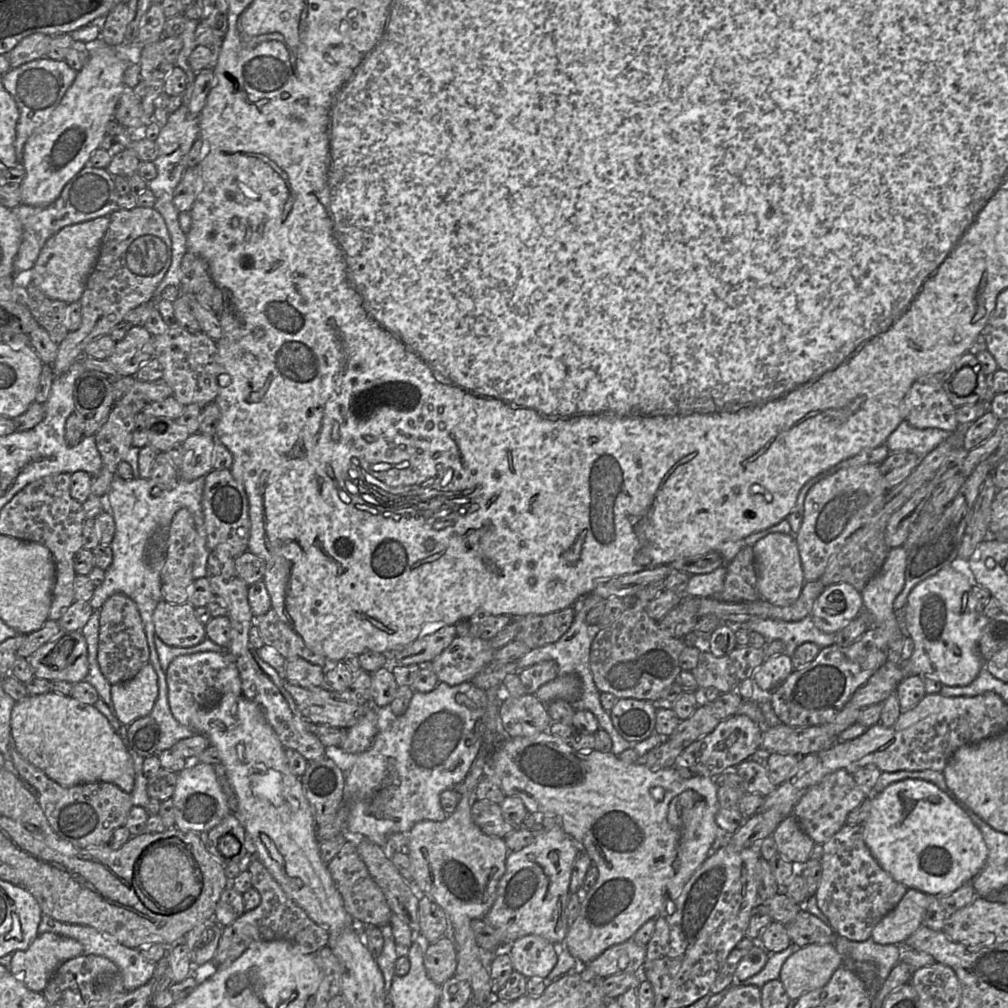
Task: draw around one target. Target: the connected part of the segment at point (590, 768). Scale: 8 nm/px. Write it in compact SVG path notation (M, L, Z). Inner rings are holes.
M548 731L541 732L534 737L509 737L504 739L492 753L485 775L496 783L506 796L519 797L529 813L551 813L557 815L565 834L571 837L580 849L589 855L598 869L598 877L595 884L589 891L582 893L579 914L575 921L571 923L563 943L580 966L590 963L608 948L631 940L643 924L650 919L657 919L663 908L666 908L677 897L689 878L708 858L711 853L711 846L720 833L715 820L718 811L715 778L700 775L683 778L674 767L652 770L645 765L625 763L612 752L601 752L595 749L592 751L576 751L569 743L564 742L561 738L552 735Z

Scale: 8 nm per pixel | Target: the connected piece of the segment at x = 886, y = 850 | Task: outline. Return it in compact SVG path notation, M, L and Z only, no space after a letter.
M905 779L874 793L869 816L861 825L865 843L879 865L908 889L914 888L927 894L949 895L963 884L973 882L988 857L982 833L967 813L944 791L926 780Z

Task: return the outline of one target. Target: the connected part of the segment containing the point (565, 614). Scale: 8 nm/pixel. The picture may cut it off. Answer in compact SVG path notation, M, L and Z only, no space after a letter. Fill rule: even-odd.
M570 606L545 615L513 617L519 622L519 632L514 639L522 641L530 649L556 642L569 630L574 616L575 607Z

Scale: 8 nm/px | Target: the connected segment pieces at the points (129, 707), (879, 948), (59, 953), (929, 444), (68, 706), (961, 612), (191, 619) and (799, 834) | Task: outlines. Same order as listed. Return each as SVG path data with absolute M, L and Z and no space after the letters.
M148 662L132 679L111 686L114 715L128 726L151 713L158 694L157 674Z
M838 936L834 945L843 957L843 964L846 960L874 962L878 967L880 986L900 960L902 951L901 945L879 944L871 938L865 941L852 941Z
M42 933L26 950L12 954L10 972L30 990L42 993L58 966L83 951L82 944L75 939Z
M902 421L885 444L891 453L909 451L923 458L951 435L939 428L917 429Z
M52 691L28 695L14 704L10 724L17 751L61 786L109 782L124 792L132 792L133 759L120 736L94 705Z
M949 566L912 589L901 612L905 637L911 637L915 645L910 659L900 664L905 677L932 676L947 686L967 686L976 679L985 665L978 643L989 618L973 594L974 585L974 581Z
M161 600L154 609L155 635L171 647L189 648L204 641L205 626L195 616L190 603L171 604Z
M793 814L787 816L774 830L777 852L792 864L804 865L810 859L815 842L803 831Z

